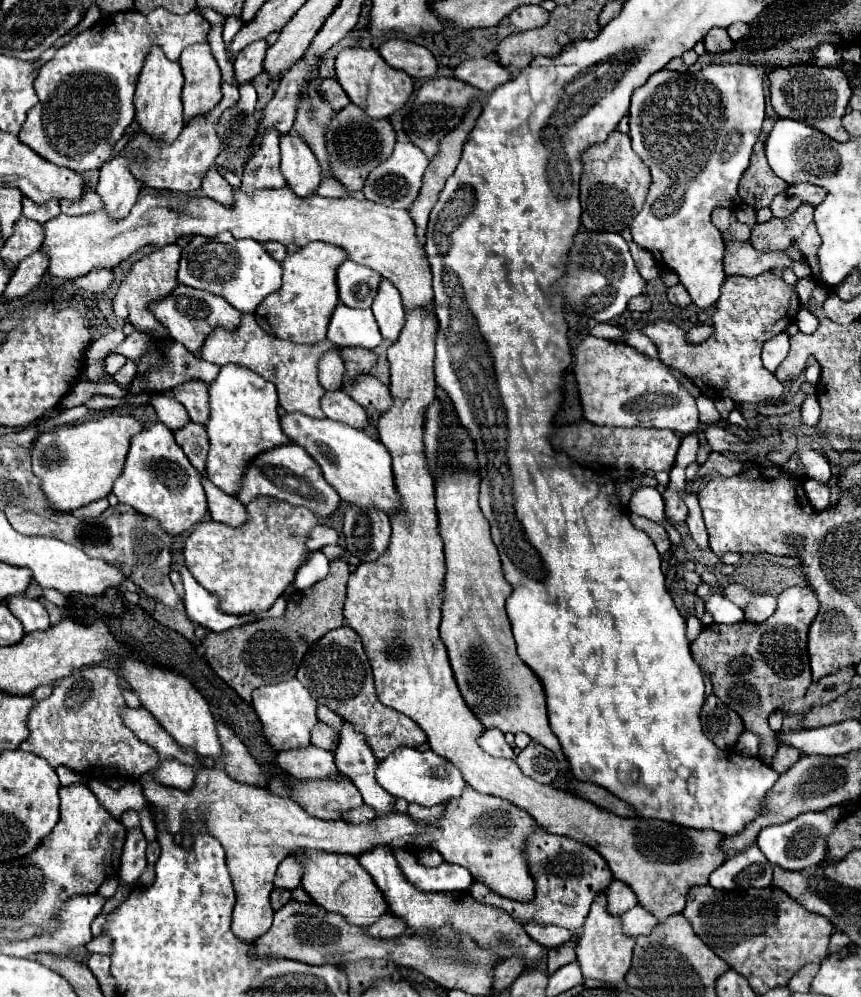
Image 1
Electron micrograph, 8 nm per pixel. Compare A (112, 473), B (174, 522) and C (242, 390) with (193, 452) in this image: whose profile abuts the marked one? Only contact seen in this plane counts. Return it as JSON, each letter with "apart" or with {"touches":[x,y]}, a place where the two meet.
{"A":"apart","B":{"touches":[185,454]},"C":{"touches":[208,448]}}

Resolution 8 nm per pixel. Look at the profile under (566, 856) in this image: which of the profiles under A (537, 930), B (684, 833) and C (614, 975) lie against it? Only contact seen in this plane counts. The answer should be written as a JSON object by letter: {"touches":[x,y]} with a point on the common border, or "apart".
{"A":{"touches":[554,925]},"B":{"touches":[583,842]},"C":{"touches":[588,913]}}

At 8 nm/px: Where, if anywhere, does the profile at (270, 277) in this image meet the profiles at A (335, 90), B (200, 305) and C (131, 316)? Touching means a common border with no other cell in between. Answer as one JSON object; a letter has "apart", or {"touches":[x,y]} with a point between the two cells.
{"A":"apart","B":{"touches":[212,293]},"C":{"touches":[178,266]}}

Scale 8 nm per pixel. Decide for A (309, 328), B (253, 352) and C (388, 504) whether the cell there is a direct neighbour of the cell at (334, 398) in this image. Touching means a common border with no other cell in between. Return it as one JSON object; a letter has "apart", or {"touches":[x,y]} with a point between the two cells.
{"A":"apart","B":{"touches":[320,406]},"C":{"touches":[343,423]}}

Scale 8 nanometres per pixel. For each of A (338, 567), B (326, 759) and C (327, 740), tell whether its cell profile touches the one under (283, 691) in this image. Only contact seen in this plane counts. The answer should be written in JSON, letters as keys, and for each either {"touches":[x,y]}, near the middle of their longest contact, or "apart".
{"A":{"touches":[269,683]},"B":{"touches":[294,748]},"C":{"touches":[310,732]}}

